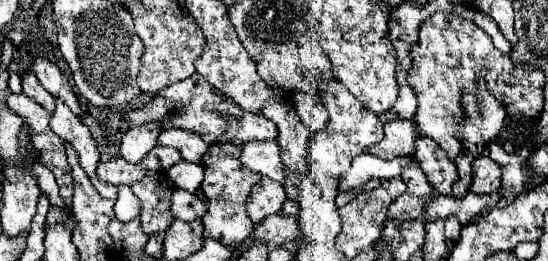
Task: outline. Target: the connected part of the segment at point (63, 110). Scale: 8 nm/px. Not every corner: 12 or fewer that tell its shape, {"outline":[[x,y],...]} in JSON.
{"outline":[[58,101],[50,127],[68,141],[102,197],[118,189],[96,177],[100,153],[88,127]]}

